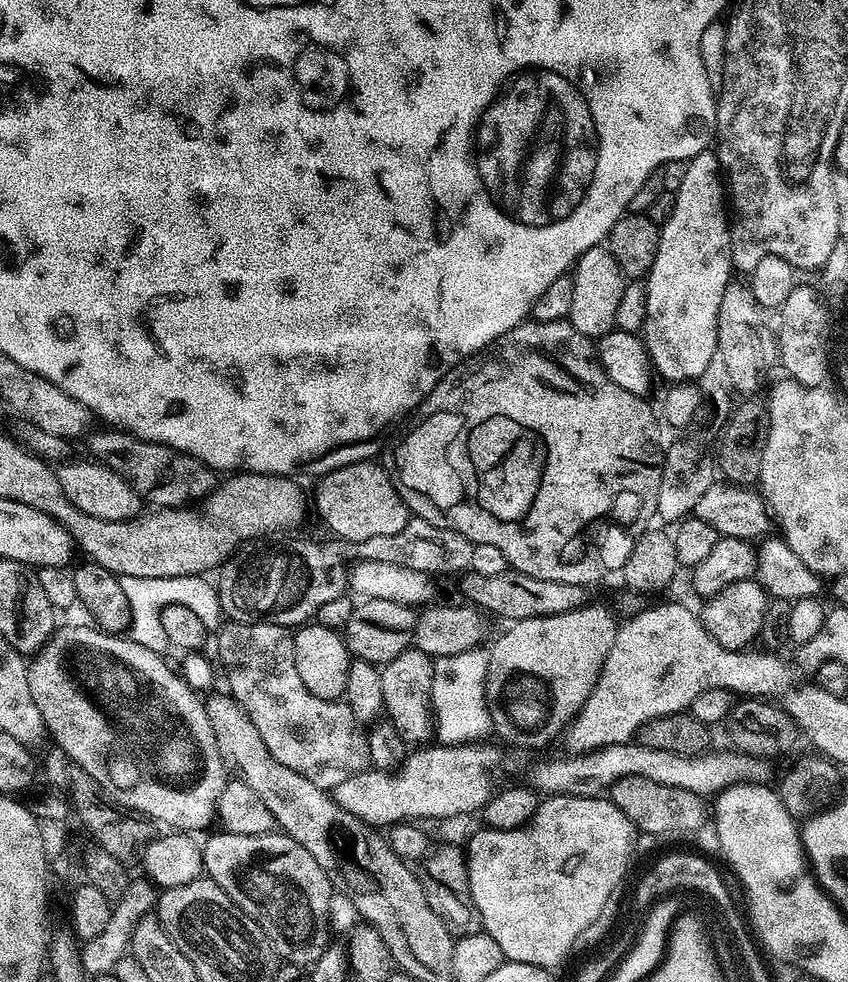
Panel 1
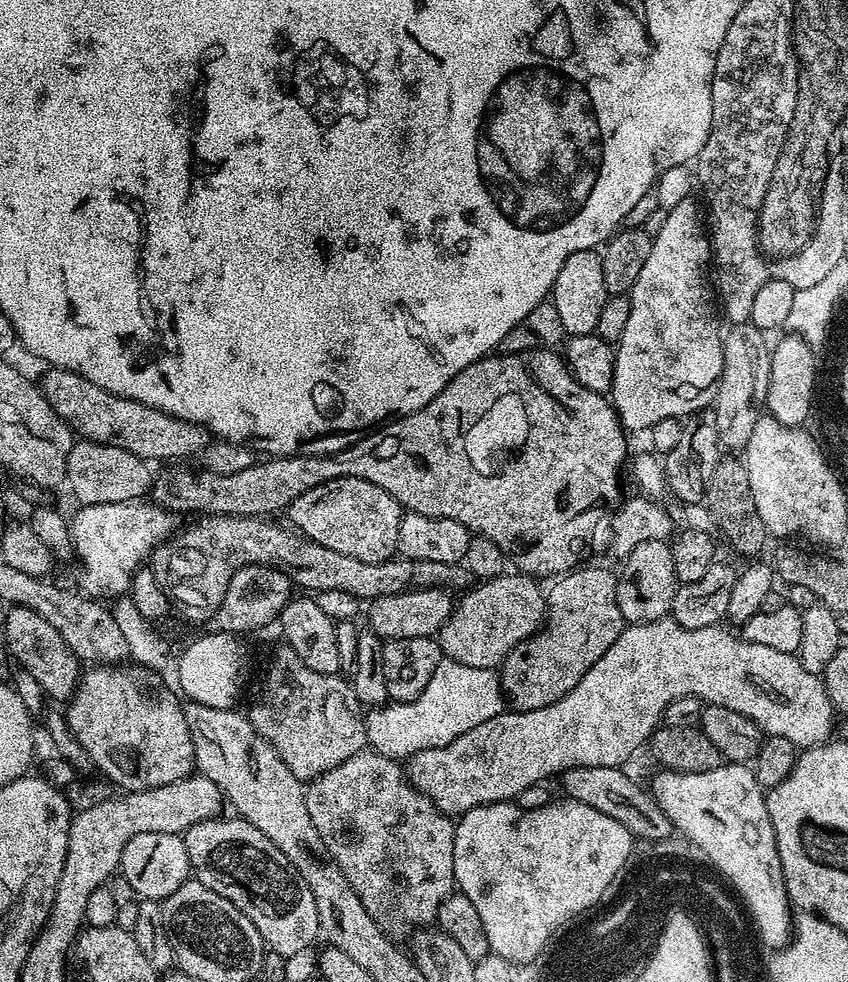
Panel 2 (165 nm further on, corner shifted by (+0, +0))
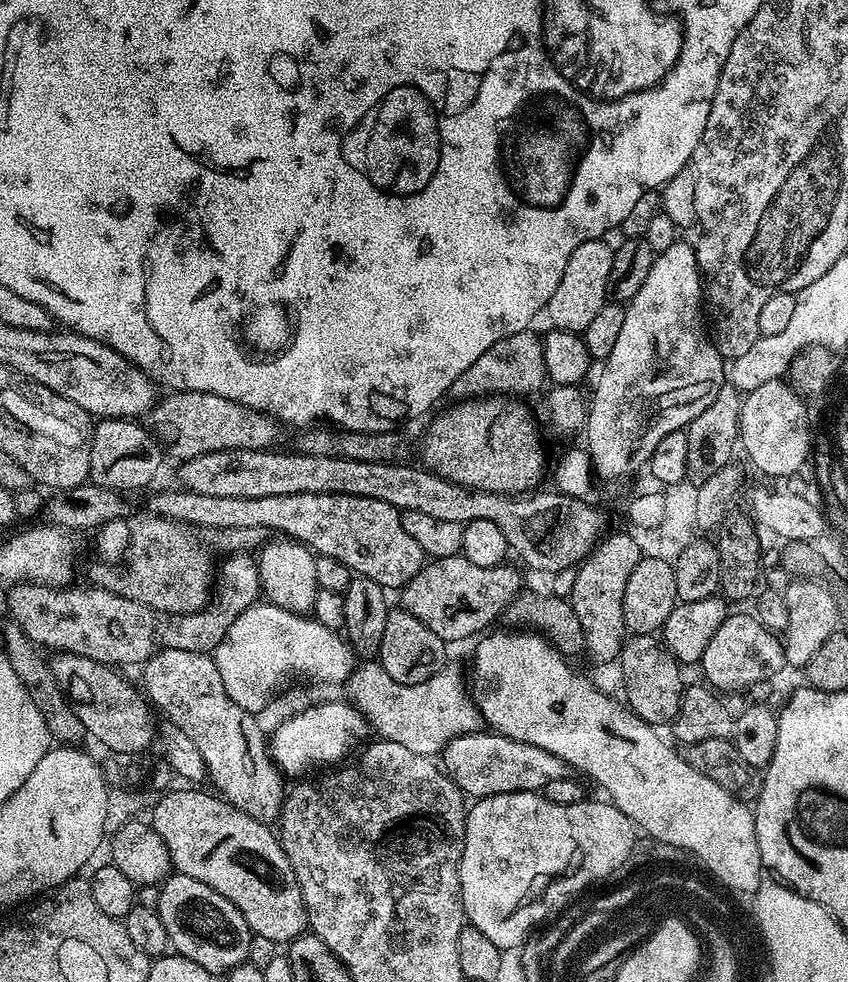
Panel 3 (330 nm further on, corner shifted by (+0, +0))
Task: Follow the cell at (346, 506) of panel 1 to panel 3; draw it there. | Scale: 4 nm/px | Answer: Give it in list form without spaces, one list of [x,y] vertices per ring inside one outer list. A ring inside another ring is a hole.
[[[164,488],[161,492],[154,493],[148,500],[147,511],[153,516],[191,524],[197,530],[263,528],[269,533],[299,540],[301,544],[308,545],[313,553],[338,558],[338,562],[346,565],[353,574],[373,579],[385,590],[403,588],[404,584],[410,582],[410,578],[414,578],[414,574],[418,574],[418,570],[422,570],[426,563],[422,546],[418,546],[418,542],[414,542],[414,538],[410,538],[410,534],[406,534],[406,530],[402,527],[400,509],[378,498],[366,498],[354,494],[278,494],[270,498],[218,498],[210,494],[198,494],[176,488]]]

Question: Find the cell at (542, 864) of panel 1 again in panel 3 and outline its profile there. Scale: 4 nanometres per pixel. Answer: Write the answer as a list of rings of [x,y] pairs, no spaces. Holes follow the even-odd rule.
[[[511,792],[510,794],[498,794],[497,796],[487,796],[484,800],[476,800],[467,809],[464,821],[464,849],[462,850],[462,862],[460,863],[460,900],[464,904],[464,915],[467,923],[473,924],[494,946],[502,950],[508,948],[518,949],[533,935],[532,927],[535,924],[543,925],[553,914],[559,913],[583,888],[588,888],[592,883],[601,879],[607,879],[611,874],[621,871],[625,862],[626,852],[629,845],[634,845],[638,839],[638,829],[629,820],[628,815],[622,810],[618,810],[615,804],[607,799],[591,800],[585,798],[570,806],[558,806],[558,802],[550,802],[539,792]]]

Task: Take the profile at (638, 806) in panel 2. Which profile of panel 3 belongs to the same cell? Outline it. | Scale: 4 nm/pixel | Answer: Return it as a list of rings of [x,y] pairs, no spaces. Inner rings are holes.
[[[491,730],[462,734],[449,740],[444,745],[442,767],[465,797],[476,800],[511,792],[543,793],[548,783],[570,776],[569,765],[564,764],[562,758],[538,746],[511,740]]]

